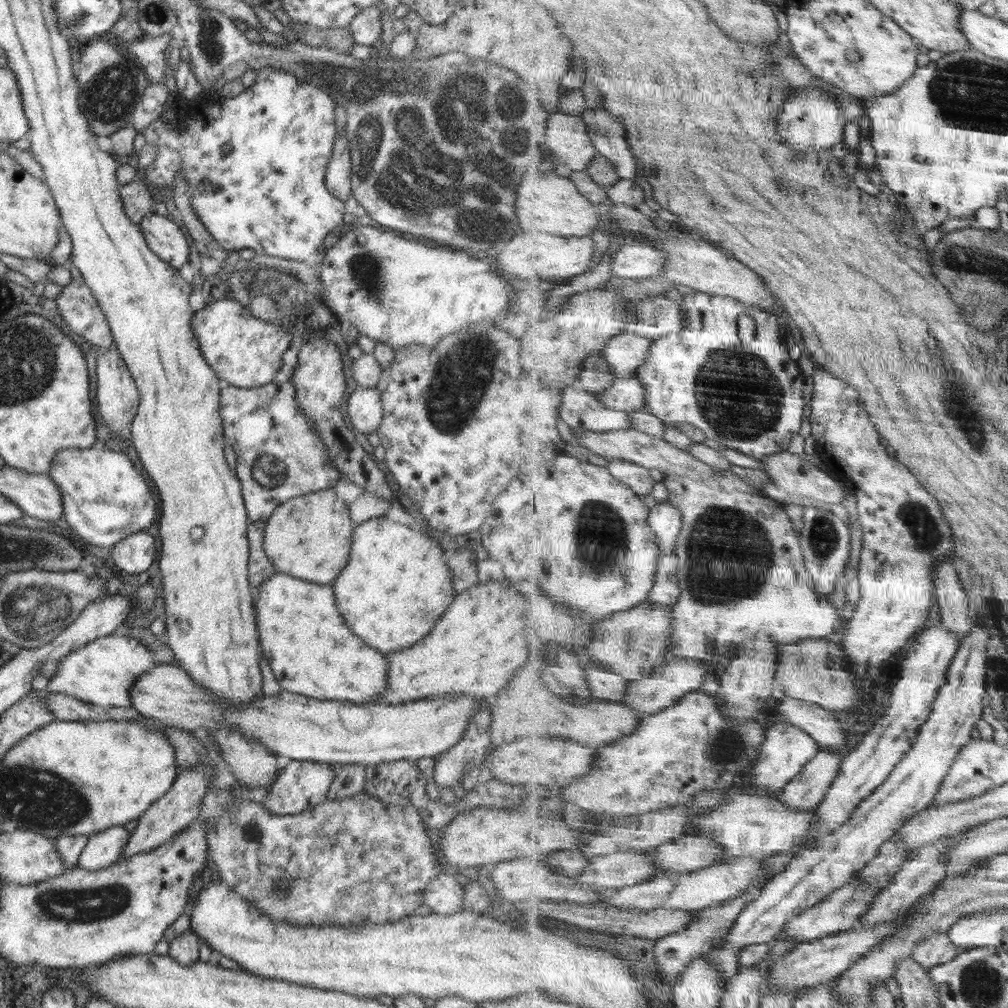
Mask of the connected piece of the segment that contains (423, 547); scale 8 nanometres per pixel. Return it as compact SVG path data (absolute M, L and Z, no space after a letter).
M386 516L362 522L353 532L348 564L331 584L338 612L350 631L368 646L382 653L410 648L430 634L430 630L436 626L434 622L438 622L448 604L454 600L452 569L444 560L444 552L441 547L434 545L426 528L412 523L397 524L387 520Z

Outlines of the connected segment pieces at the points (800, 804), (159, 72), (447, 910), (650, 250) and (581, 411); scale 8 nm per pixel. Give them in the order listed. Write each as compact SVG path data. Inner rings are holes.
M822 748L805 770L778 794L778 798L794 810L813 810L825 801L834 781L842 773L845 757Z
M170 33L158 37L146 36L142 40L128 44L128 52L138 58L141 68L151 83L165 84L168 59L166 49L173 40Z
M450 870L437 874L427 882L423 894L423 903L436 914L454 914L464 910L463 888L455 879L455 872Z
M630 242L622 246L613 254L612 272L628 282L646 282L651 276L662 275L664 267L669 259L669 250L664 250L655 244L642 242Z
M570 386L563 392L563 427L569 432L608 432L630 429L630 412L610 408L594 392L578 391Z

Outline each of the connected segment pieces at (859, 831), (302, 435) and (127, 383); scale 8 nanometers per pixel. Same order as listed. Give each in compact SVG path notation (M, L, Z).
M979 619L968 640L961 644L950 667L948 684L941 688L933 713L921 728L914 748L898 764L890 779L857 808L848 824L819 838L814 847L799 852L786 872L770 880L759 891L757 899L745 908L737 924L730 930L727 943L709 951L711 960L724 973L724 983L730 984L734 977L738 977L741 966L739 954L742 950L753 944L776 941L790 921L848 886L858 878L862 869L866 870L898 830L935 802L962 749L973 741L970 734L974 728L978 728L977 724L982 720L984 712L982 700L987 693L989 676L987 646L993 638L990 630L979 623Z
M291 381L272 382L255 388L228 386L221 391L220 412L226 441L233 446L236 454L236 472L240 481L247 518L252 521L268 520L274 509L290 498L336 487L340 479L339 470L331 466L327 448L310 420L295 401L295 386Z
M115 347L106 352L99 352L97 360L96 402L98 414L112 432L120 432L120 430L125 430L130 426L137 413L139 405L138 389L132 380L125 360Z

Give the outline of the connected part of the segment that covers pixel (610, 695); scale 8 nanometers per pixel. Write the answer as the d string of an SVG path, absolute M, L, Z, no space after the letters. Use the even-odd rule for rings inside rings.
M593 661L586 662L586 669L594 698L622 702L627 695L630 680Z

